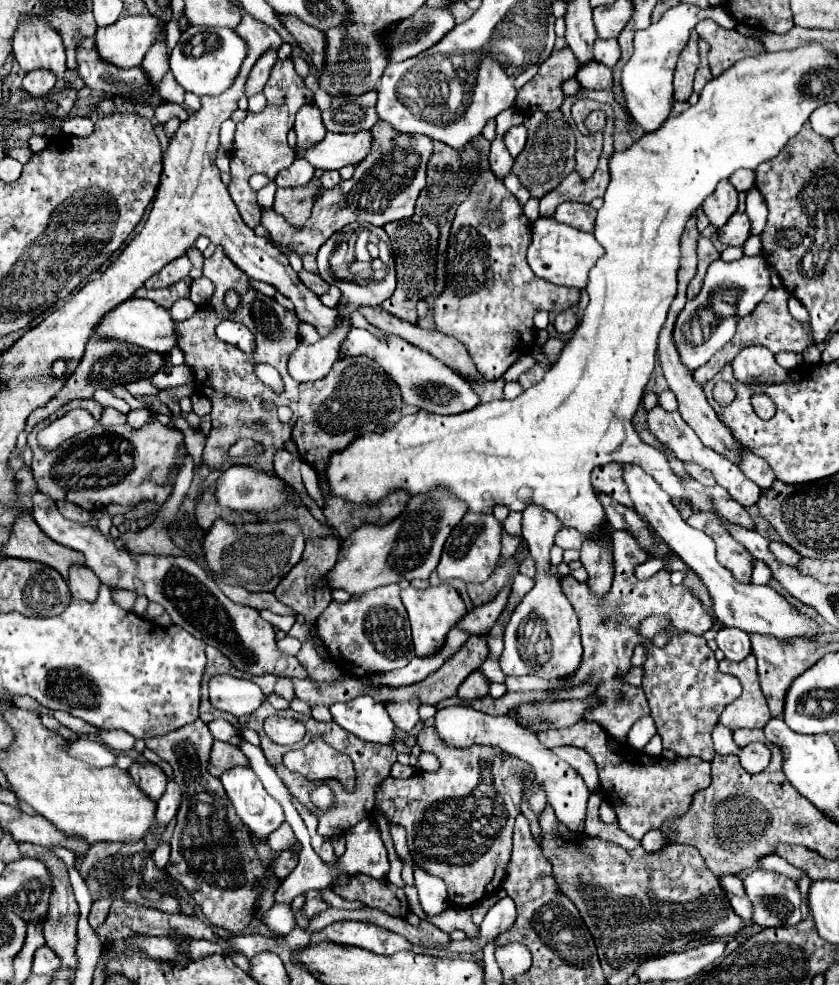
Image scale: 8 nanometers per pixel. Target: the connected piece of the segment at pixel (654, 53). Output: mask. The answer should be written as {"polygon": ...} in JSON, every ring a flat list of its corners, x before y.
{"polygon":[[680,3,674,9,668,9,662,19,656,25,650,25,648,29,634,31,634,53,632,57,622,65,620,73,620,85,626,97,626,105,630,115,646,129,654,131,668,119,672,109,672,75,676,61,688,43,690,31,696,27,702,19,714,19,724,29,734,29,736,21,728,15,724,7,712,7,712,11,700,11,698,7,692,7,688,3]]}

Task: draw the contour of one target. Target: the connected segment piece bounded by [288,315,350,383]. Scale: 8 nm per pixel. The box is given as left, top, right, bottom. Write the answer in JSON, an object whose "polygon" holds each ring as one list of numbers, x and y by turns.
{"polygon":[[342,315,342,319,344,319,344,327,340,327,340,331,332,331,332,335,328,335,326,339,320,339,314,345,300,343,296,351,290,355,288,371,296,381,300,383,318,381,330,371,332,363,338,359,340,341,348,335,348,329,350,329,348,317]]}

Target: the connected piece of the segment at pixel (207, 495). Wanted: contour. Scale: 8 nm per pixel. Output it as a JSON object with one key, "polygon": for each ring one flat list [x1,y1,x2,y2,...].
{"polygon":[[214,487,206,489,200,503,196,505,196,519,202,531,208,531,216,519,224,519,232,525,244,525,244,523,256,523,256,515,236,515,234,511,220,509,214,499]]}

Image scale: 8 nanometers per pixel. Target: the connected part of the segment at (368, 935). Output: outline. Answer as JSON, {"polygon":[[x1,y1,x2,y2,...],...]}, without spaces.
{"polygon":[[336,921,320,931,312,931,310,945,322,941,364,947,372,953,384,953,384,955,392,955,396,951,410,947,410,941,404,939,402,935,364,921]]}

